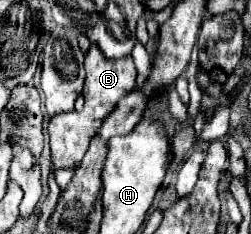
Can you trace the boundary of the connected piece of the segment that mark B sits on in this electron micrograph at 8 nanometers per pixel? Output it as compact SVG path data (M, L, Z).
M90 45L86 53L86 81L84 81L84 109L80 113L58 113L48 123L50 133L50 151L52 151L52 167L54 169L76 169L82 157L88 151L90 139L98 133L106 115L118 105L118 101L136 89L136 67L130 57L124 59L106 59L98 47Z

